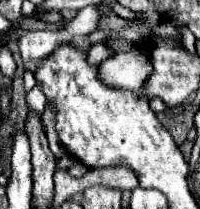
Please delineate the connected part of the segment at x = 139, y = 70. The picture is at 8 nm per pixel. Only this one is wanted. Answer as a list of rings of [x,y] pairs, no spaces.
[[[135,51],[111,55],[99,65],[99,77],[105,85],[113,85],[113,89],[131,89],[135,93],[143,87],[151,71],[151,59]]]

